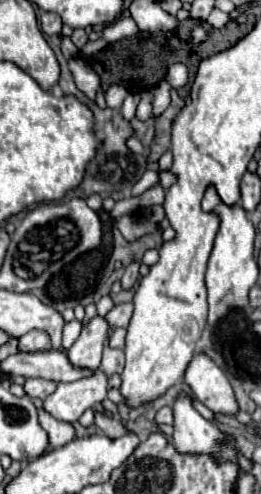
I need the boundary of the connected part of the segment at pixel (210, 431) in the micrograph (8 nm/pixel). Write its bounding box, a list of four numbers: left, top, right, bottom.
[173,394,245,478]

